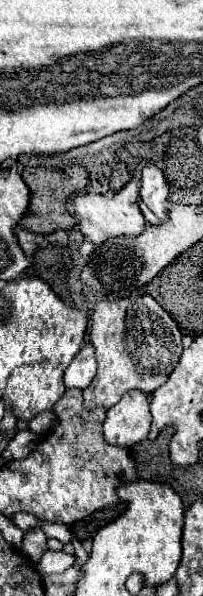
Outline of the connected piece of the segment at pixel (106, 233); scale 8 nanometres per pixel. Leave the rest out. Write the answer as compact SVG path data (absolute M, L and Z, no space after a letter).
M128 181L122 191L116 195L94 195L94 193L84 193L74 197L74 217L78 221L78 227L84 237L88 237L92 243L102 245L104 241L112 237L136 237L144 231L144 217L138 207L138 191L140 185L136 181Z

